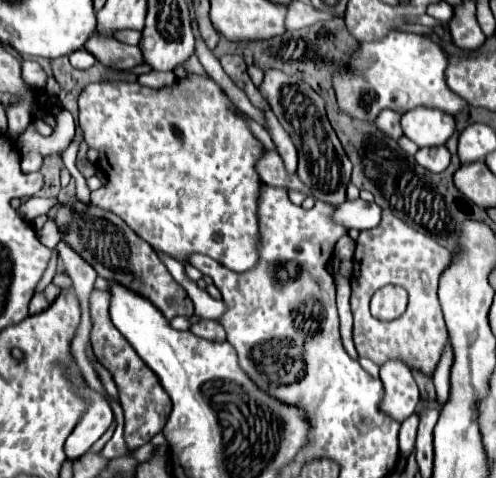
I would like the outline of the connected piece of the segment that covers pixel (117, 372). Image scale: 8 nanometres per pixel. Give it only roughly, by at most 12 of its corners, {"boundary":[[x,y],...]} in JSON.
{"boundary":[[91,293],[91,343],[109,369],[135,451],[165,427],[171,401]]}

